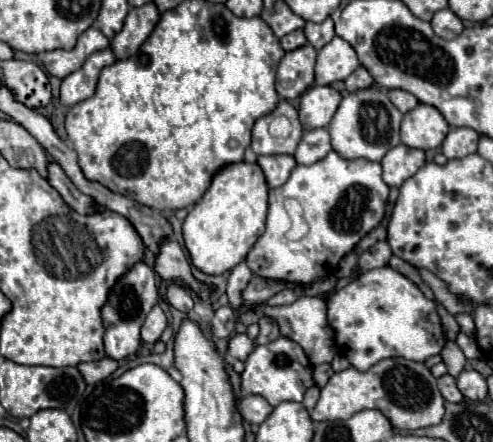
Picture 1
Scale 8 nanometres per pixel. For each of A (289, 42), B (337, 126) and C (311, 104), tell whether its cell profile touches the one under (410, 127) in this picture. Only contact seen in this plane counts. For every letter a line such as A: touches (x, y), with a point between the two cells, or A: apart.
A: apart
B: touches (400, 128)
C: apart

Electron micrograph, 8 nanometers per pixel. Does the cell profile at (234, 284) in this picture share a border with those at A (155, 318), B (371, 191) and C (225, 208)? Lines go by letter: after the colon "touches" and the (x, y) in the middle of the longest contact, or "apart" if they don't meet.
A: apart
B: touches (249, 267)
C: touches (237, 263)

